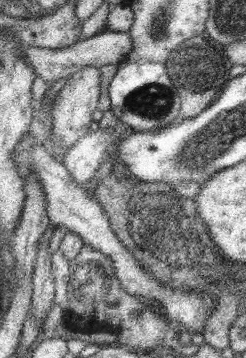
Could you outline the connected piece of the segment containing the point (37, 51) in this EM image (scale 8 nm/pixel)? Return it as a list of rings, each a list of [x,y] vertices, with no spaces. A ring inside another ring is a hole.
[[[105,30],[105,32],[99,31],[85,40],[79,40],[75,45],[61,49],[45,49],[27,44],[20,44],[18,48],[20,54],[33,67],[36,75],[42,77],[49,85],[62,77],[68,78],[73,75],[73,72],[77,73],[80,69],[90,65],[100,68],[103,65],[109,65],[109,63],[119,63],[131,51],[131,38],[129,32]]]

